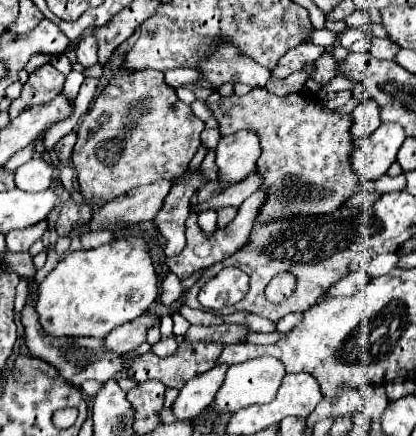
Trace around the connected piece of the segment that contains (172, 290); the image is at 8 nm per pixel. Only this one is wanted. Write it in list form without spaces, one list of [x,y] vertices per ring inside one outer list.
[[[198,270],[198,272],[194,272],[194,276],[190,276],[190,280],[178,280],[176,275],[170,272],[170,274],[164,278],[164,282],[162,282],[162,304],[166,307],[170,307],[170,304],[172,304],[178,296],[182,296],[184,290],[188,290],[192,284],[196,284],[196,282],[200,280],[202,274],[204,274],[204,270]]]

